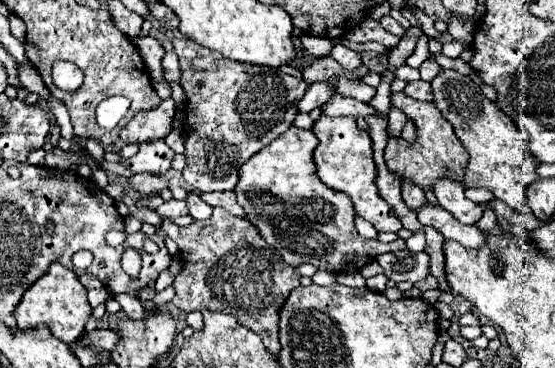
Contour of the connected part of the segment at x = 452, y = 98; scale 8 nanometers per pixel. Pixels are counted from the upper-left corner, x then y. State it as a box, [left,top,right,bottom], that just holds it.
[433,70,539,214]

